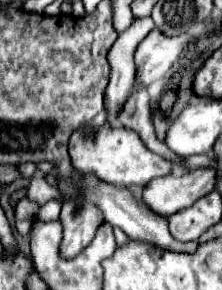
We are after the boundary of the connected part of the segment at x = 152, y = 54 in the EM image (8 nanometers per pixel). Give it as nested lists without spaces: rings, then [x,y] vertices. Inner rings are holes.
[[[158,29],[150,31],[148,37],[136,49],[136,79],[130,95],[134,95],[142,85],[148,87],[154,81],[160,81],[168,75],[168,71],[178,63],[178,57],[188,45],[192,35],[168,37]]]

